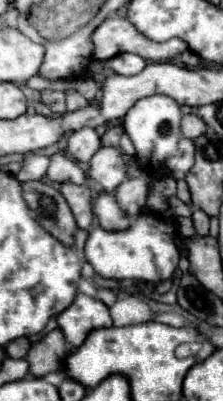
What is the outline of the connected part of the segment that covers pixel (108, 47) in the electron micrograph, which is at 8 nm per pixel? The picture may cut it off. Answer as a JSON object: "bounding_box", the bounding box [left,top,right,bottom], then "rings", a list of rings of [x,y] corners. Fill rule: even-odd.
{"bounding_box":[92,18,188,62],"rings":[[[126,18],[104,20],[96,28],[92,40],[94,40],[92,58],[96,60],[110,60],[122,52],[134,52],[144,60],[162,62],[188,50],[186,42],[182,42],[180,38],[172,38],[166,42],[150,42],[150,38],[138,34],[138,30],[134,30],[134,24],[128,22]]]}

